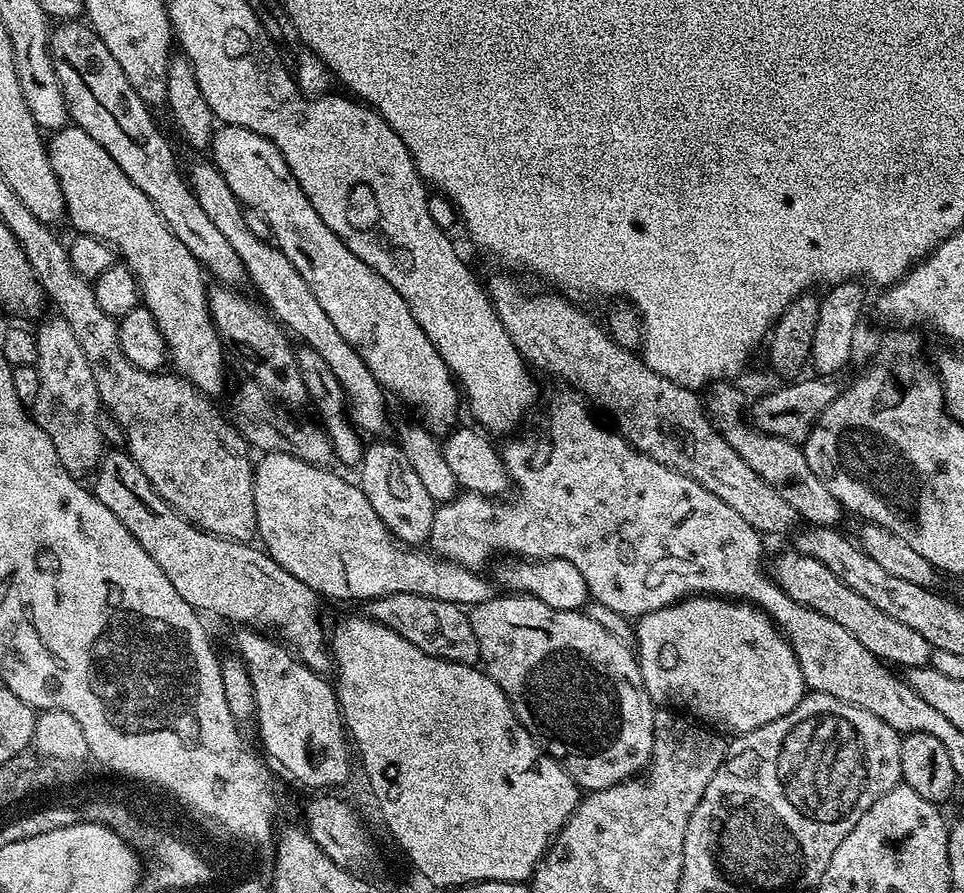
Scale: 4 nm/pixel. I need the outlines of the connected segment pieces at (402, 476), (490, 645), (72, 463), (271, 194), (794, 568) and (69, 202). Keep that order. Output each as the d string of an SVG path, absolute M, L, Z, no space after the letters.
M380 438L365 447L364 456L358 465L358 483L366 498L370 498L374 514L382 518L382 522L392 531L397 541L405 546L420 546L427 541L430 526L434 526L434 514L438 505L422 486L418 473L414 471L414 466L410 466L399 443L389 442L389 439Z
M523 594L493 595L492 599L475 605L468 612L468 617L470 618L470 626L474 626L474 635L478 637L483 671L487 672L488 677L506 694L518 722L522 722L522 726L534 738L536 745L546 755L553 756L570 774L570 778L577 786L588 792L606 790L610 786L621 784L623 780L639 777L647 769L648 762L652 759L654 714L657 709L642 682L640 661L635 651L625 641L618 639L614 634L610 634L610 630L606 630L606 626L598 626L598 622L594 622L594 618L590 618L587 611L554 610L554 606L546 606L546 602Z
M52 314L52 317L45 322L41 328L35 329L36 345L38 346L38 358L36 359L36 369L38 370L38 398L30 406L30 415L36 421L36 425L46 434L46 438L50 438L50 442L54 442L54 451L58 454L58 462L62 462L62 466L70 475L77 478L84 478L84 475L95 473L100 467L101 459L106 451L104 445L104 436L100 433L100 416L102 417L102 405L98 398L98 386L94 386L94 374L90 374L90 362L86 362L86 354L82 354L82 346L78 346L78 338L74 338L74 330L70 330L70 322L66 322L63 316Z
M221 123L212 133L210 159L222 178L226 178L226 186L234 190L241 205L258 210L258 214L270 222L271 239L282 254L289 257L295 252L313 254L323 244L324 227L318 218L318 210L310 206L310 198L270 138L243 126Z
M795 550L782 553L774 562L774 570L772 569L772 577L783 592L790 598L794 599L800 605L808 605L812 610L818 611L818 614L823 614L826 618L833 619L840 626L845 626L846 630L853 634L854 638L858 638L862 646L866 647L870 653L874 654L885 663L897 666L902 665L902 668L909 667L925 667L930 661L933 654L933 649L926 642L926 638L910 626L903 625L896 618L890 617L890 614L885 614L876 606L871 605L862 594L854 593L850 587L846 586L840 578L835 577L831 573L830 568L817 559L810 558L808 555L802 555Z
M65 126L53 131L47 137L48 157L50 164L54 166L54 174L62 186L64 195L64 210L67 223L72 223L76 227L77 233L93 236L99 240L104 240L116 249L119 259L128 265L130 271L136 276L136 281L140 287L140 299L143 307L154 314L158 322L158 328L168 343L168 359L175 375L191 382L199 392L213 398L219 397L219 392L224 388L224 349L221 336L216 331L216 323L212 320L208 306L208 288L206 273L200 267L200 263L174 238L170 226L158 214L154 202L122 174L122 166L86 134L86 130L75 126Z

